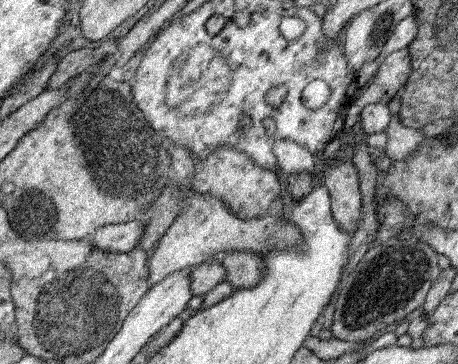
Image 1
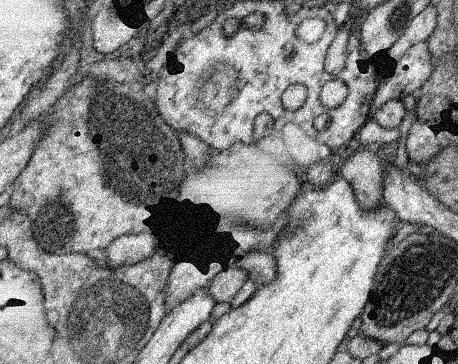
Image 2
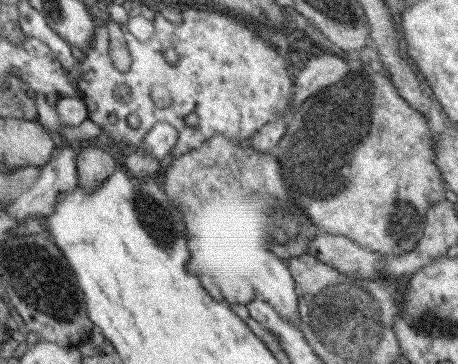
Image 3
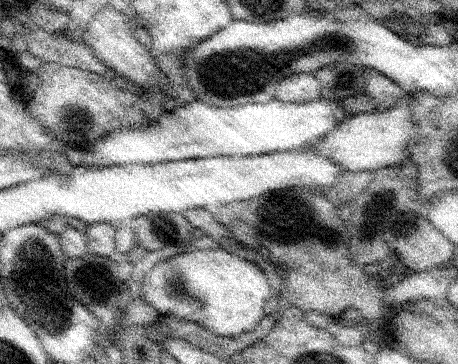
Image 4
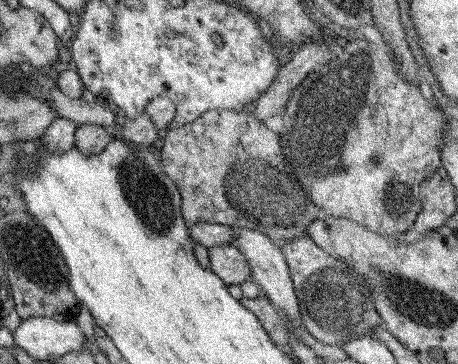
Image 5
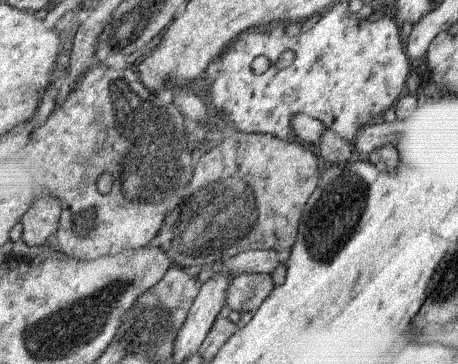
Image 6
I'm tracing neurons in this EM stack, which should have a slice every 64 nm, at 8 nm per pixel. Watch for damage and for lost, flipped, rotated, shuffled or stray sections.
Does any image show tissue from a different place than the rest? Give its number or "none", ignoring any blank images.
4

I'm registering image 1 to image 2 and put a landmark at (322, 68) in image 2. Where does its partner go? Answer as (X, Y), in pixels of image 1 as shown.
(308, 67)

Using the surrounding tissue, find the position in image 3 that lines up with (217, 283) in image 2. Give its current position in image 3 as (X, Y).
(240, 283)

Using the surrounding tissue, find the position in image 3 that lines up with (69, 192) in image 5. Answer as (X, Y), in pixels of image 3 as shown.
(75, 217)

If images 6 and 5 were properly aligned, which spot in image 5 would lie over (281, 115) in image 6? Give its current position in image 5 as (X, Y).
(196, 89)

